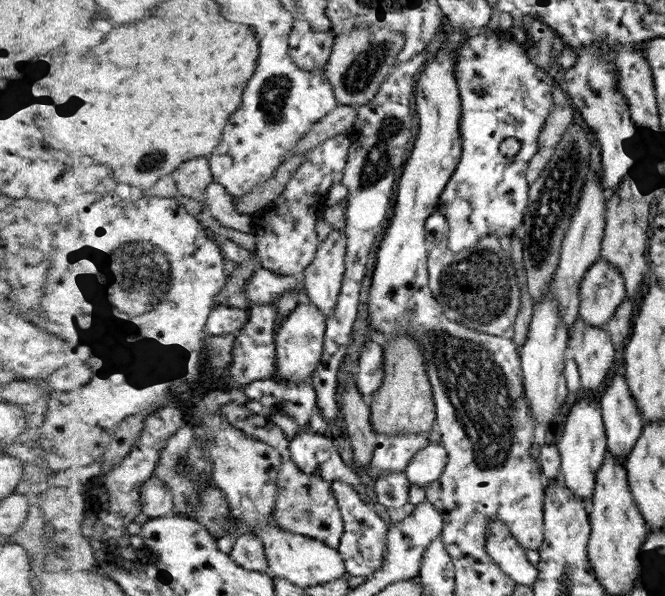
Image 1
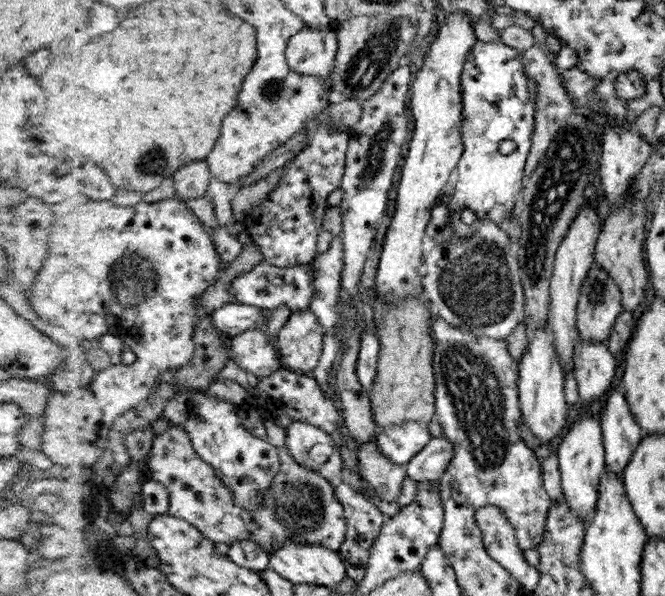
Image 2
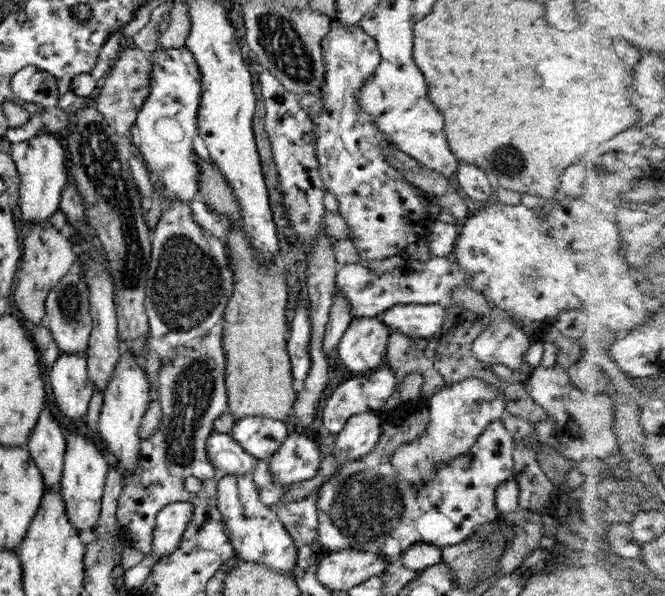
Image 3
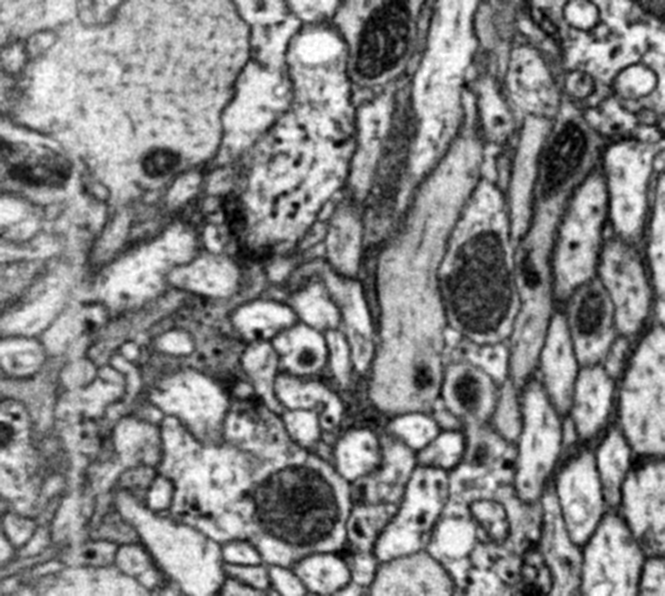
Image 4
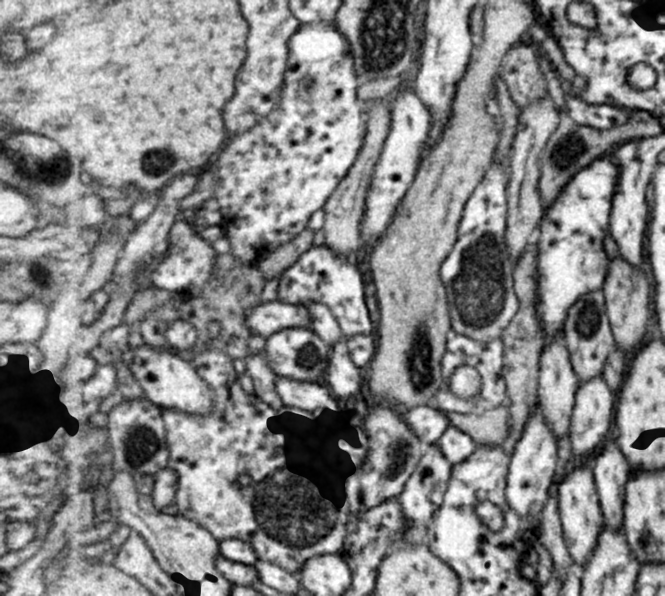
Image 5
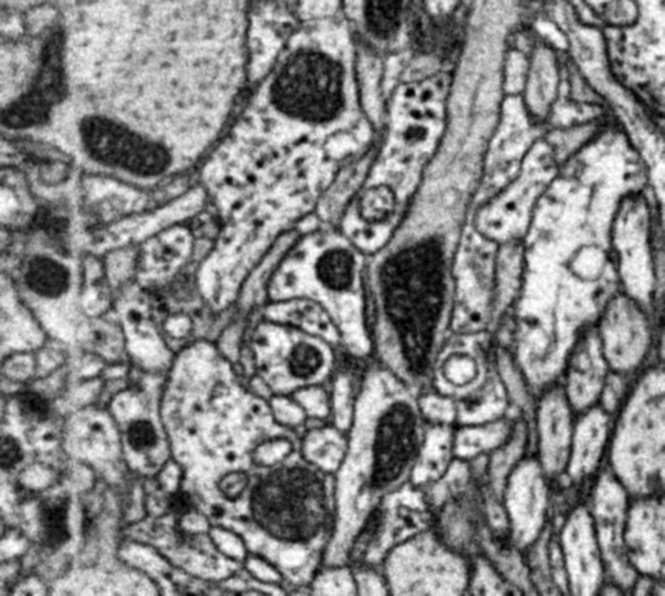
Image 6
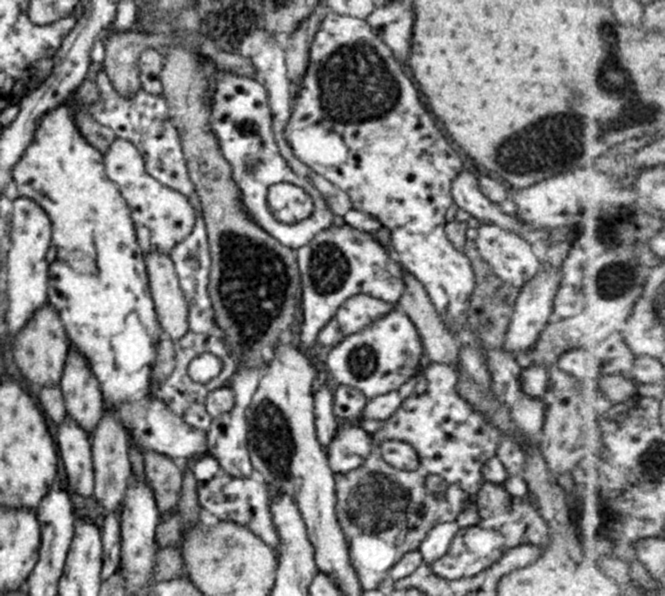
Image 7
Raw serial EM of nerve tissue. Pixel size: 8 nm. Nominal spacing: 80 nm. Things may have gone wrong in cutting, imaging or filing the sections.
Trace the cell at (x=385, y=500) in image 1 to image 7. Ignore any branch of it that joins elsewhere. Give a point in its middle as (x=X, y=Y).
(x=348, y=448)

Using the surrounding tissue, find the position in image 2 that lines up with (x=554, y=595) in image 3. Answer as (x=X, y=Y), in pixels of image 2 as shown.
(x=110, y=595)

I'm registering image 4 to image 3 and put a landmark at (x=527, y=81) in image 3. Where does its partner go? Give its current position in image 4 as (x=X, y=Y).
(x=137, y=81)

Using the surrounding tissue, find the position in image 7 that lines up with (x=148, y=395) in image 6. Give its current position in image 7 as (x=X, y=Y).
(x=516, y=395)

